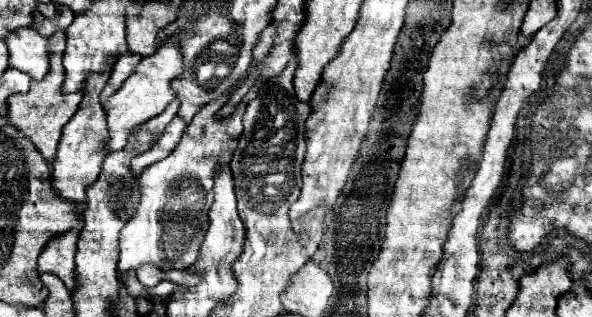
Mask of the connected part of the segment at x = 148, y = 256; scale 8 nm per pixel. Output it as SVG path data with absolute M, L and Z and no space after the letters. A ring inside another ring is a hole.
M225 97L205 105L205 109L197 113L197 119L193 119L185 129L177 149L137 177L137 183L141 185L141 199L133 217L121 229L119 271L139 269L145 263L153 263L163 269L183 269L197 261L199 247L209 225L207 211L213 203L215 167L231 161L231 155L237 149L237 139L243 131L247 103L241 101L241 109L237 109L233 117L217 119L217 109L221 109L221 105L225 105Z

